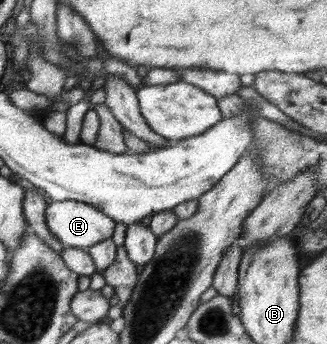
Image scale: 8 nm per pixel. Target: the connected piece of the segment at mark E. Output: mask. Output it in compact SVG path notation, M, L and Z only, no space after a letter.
M63 200L47 204L45 221L50 232L64 245L64 247L81 248L97 246L97 243L112 237L117 222L105 215L99 208L82 201Z

